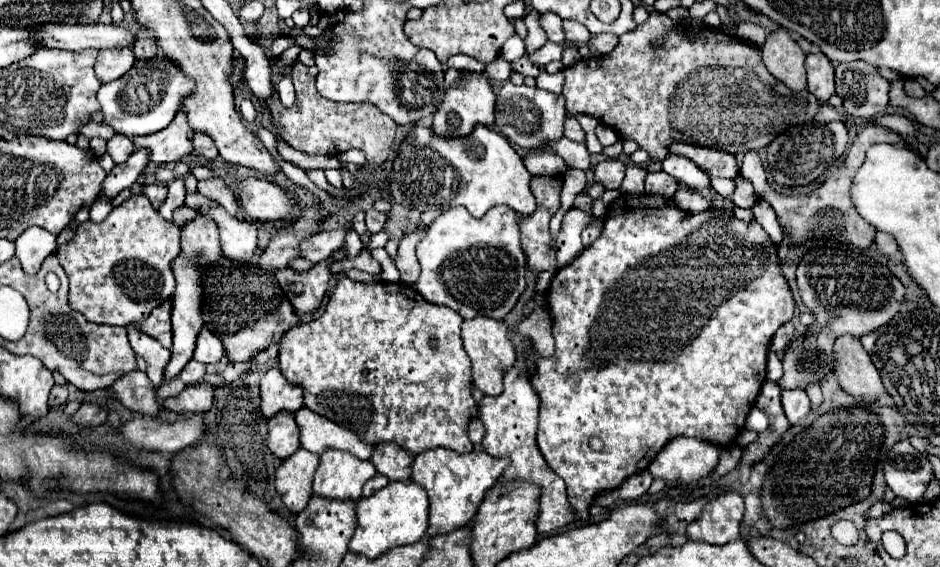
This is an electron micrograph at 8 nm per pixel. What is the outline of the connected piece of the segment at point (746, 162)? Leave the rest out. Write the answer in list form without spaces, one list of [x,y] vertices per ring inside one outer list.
[[[866,126],[864,132],[858,134],[858,138],[854,140],[854,144],[848,150],[848,162],[844,162],[840,168],[836,168],[830,178],[818,186],[810,196],[780,196],[764,178],[764,168],[760,162],[760,156],[756,152],[746,152],[742,158],[742,166],[740,166],[740,174],[744,178],[748,178],[756,190],[756,196],[770,202],[770,206],[774,208],[778,220],[782,226],[786,226],[792,234],[792,240],[800,240],[800,238],[812,238],[812,236],[822,236],[822,234],[838,234],[838,238],[850,242],[856,248],[868,248],[874,242],[876,236],[876,228],[872,228],[854,208],[852,200],[850,200],[850,184],[854,174],[858,172],[858,168],[864,162],[864,154],[872,144],[878,142],[886,142],[886,144],[894,144],[894,146],[904,146],[900,134],[882,128],[882,126]]]

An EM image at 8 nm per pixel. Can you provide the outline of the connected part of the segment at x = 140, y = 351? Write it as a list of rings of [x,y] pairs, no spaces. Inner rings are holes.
[[[132,324],[126,326],[126,330],[128,330],[128,340],[130,340],[134,352],[136,352],[138,356],[142,356],[142,358],[146,360],[146,364],[148,364],[148,370],[146,370],[148,378],[150,378],[156,386],[160,386],[162,380],[164,380],[164,378],[162,378],[164,366],[166,366],[168,360],[170,360],[170,350],[166,350],[158,340],[146,336],[146,334],[140,332],[138,328],[134,328]]]

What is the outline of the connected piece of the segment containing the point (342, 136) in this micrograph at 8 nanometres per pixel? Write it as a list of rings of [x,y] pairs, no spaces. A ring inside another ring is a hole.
[[[300,62],[292,66],[292,80],[294,80],[296,100],[298,100],[292,108],[282,106],[278,96],[272,96],[270,100],[266,100],[266,110],[272,116],[272,126],[278,130],[284,142],[288,142],[292,148],[300,152],[324,154],[324,156],[334,156],[350,148],[358,148],[366,154],[368,166],[382,166],[388,160],[394,134],[398,128],[390,116],[380,112],[370,102],[340,104],[340,102],[322,98],[316,86],[312,86],[312,80],[316,78],[310,76],[308,68]]]

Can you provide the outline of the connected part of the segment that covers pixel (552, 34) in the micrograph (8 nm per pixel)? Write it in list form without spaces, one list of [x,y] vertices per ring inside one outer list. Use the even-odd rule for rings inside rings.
[[[540,14],[540,26],[544,28],[548,40],[556,44],[564,44],[564,30],[562,30],[562,18],[554,14]]]

